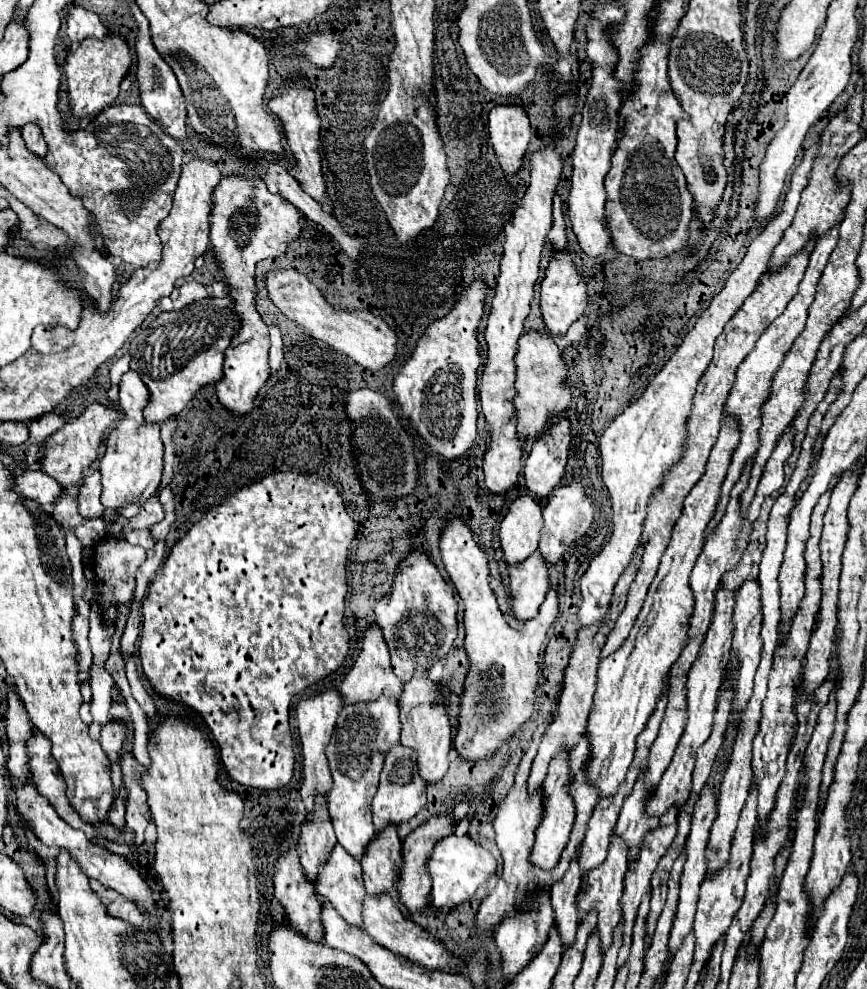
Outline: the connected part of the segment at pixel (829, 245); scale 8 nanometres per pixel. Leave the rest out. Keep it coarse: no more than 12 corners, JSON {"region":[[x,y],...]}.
{"region":[[839,224],[817,240],[799,290],[739,364],[725,400],[741,442],[705,538],[757,450],[761,404],[801,334]]}

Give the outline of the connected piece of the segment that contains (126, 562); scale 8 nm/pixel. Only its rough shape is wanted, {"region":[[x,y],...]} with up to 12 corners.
{"region":[[105,536],[95,546],[99,616],[133,600],[135,574],[147,550]]}

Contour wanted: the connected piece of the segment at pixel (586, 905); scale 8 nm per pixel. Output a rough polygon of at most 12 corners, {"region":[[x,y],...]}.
{"region":[[613,836],[605,862],[589,870],[577,898],[581,918],[597,912],[601,952],[621,920],[627,846]]}

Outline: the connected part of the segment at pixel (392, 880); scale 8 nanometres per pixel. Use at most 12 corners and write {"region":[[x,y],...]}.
{"region":[[397,826],[375,834],[361,858],[369,894],[397,886]]}

